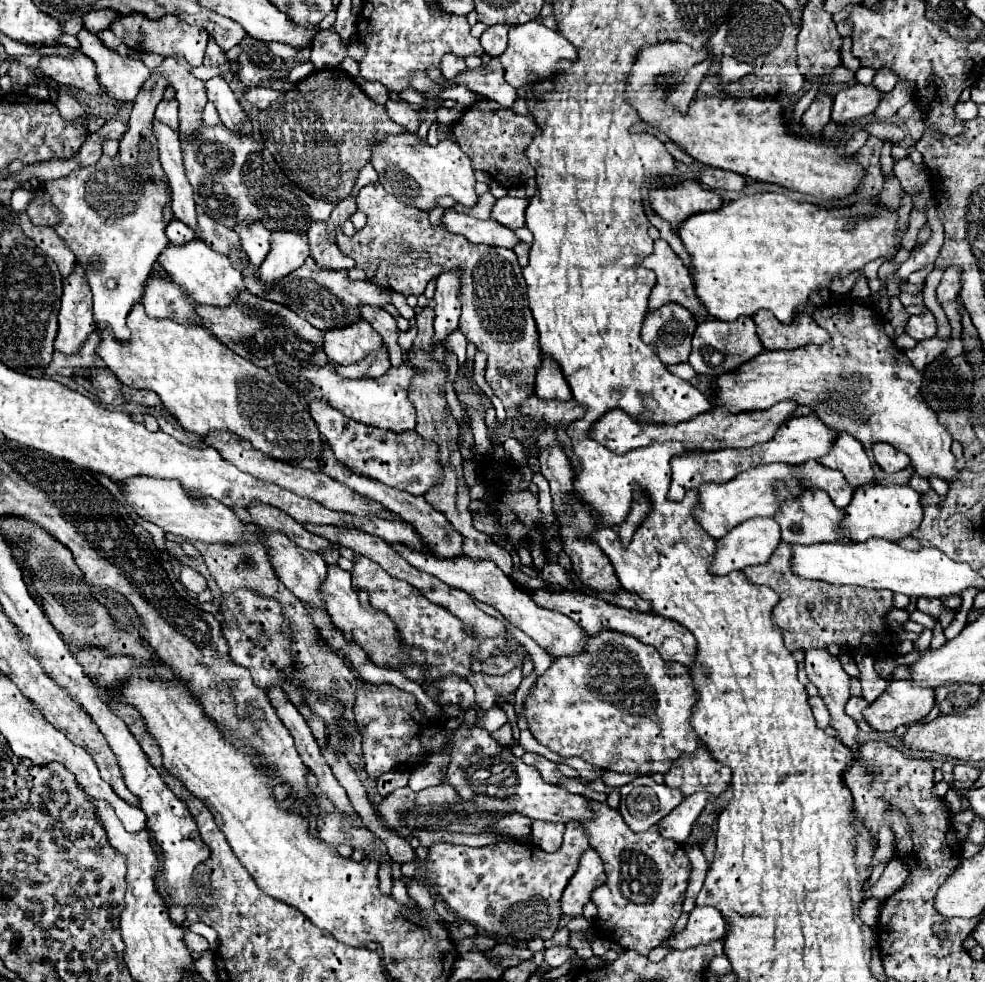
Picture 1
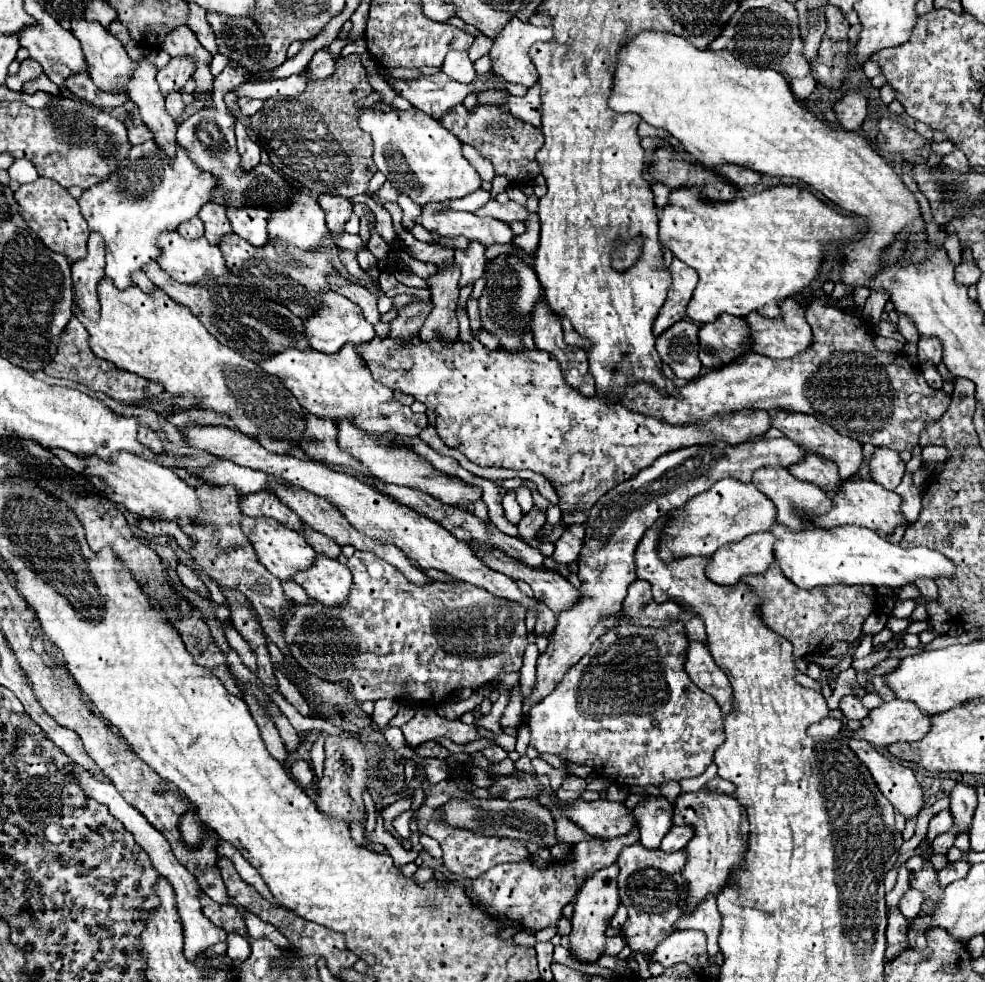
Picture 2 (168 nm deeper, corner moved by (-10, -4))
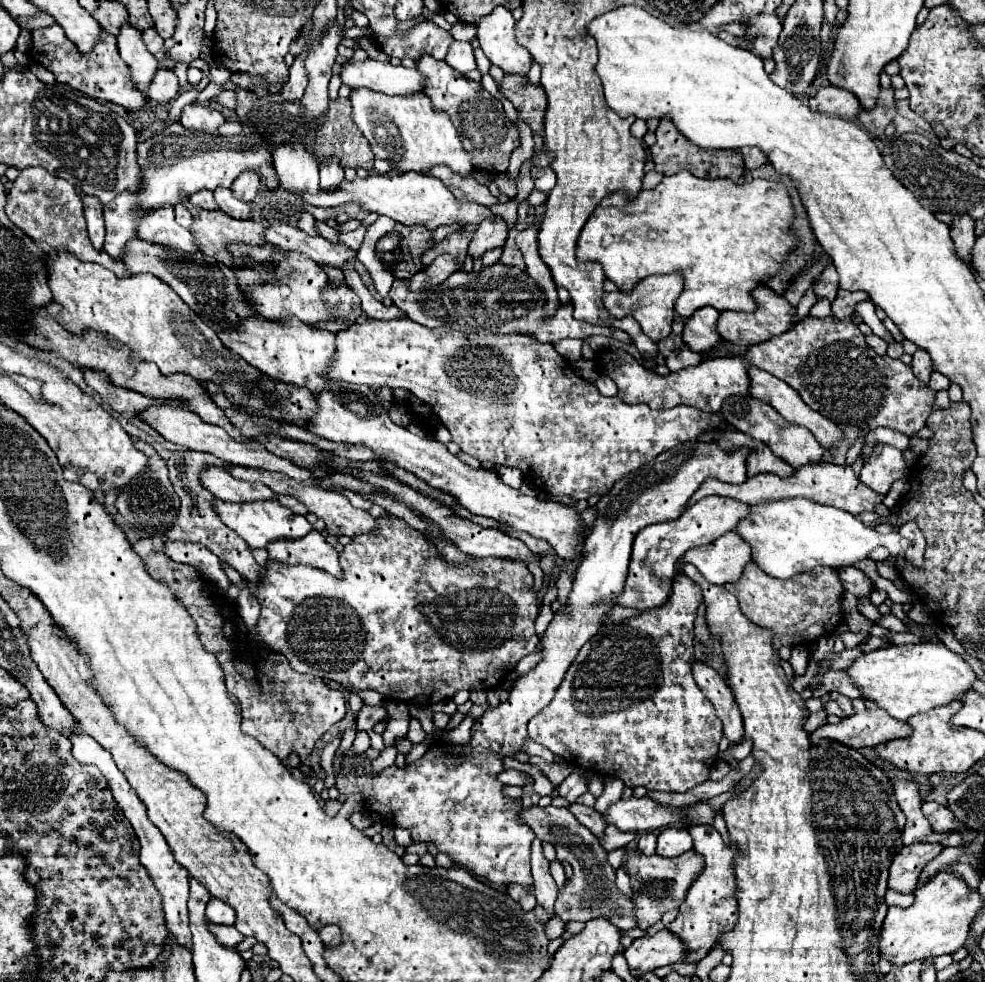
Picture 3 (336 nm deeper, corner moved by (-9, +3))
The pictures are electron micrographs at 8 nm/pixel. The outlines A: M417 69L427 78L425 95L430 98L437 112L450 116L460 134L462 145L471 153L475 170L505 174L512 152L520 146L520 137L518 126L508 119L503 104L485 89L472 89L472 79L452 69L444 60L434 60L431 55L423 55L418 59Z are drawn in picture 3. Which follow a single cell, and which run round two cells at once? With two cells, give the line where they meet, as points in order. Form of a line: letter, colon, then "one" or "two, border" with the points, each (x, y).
A: one

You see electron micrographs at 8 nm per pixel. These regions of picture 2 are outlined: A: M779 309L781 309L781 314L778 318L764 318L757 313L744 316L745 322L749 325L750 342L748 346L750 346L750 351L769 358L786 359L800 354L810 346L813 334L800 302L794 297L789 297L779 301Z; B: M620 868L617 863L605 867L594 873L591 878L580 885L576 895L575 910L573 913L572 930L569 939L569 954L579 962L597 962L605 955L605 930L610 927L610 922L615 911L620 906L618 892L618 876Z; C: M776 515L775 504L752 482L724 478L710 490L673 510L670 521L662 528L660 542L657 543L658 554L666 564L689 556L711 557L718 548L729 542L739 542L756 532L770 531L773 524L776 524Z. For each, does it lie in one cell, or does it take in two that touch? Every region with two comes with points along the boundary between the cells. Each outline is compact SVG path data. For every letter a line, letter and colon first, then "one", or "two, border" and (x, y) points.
A: one
B: one
C: one

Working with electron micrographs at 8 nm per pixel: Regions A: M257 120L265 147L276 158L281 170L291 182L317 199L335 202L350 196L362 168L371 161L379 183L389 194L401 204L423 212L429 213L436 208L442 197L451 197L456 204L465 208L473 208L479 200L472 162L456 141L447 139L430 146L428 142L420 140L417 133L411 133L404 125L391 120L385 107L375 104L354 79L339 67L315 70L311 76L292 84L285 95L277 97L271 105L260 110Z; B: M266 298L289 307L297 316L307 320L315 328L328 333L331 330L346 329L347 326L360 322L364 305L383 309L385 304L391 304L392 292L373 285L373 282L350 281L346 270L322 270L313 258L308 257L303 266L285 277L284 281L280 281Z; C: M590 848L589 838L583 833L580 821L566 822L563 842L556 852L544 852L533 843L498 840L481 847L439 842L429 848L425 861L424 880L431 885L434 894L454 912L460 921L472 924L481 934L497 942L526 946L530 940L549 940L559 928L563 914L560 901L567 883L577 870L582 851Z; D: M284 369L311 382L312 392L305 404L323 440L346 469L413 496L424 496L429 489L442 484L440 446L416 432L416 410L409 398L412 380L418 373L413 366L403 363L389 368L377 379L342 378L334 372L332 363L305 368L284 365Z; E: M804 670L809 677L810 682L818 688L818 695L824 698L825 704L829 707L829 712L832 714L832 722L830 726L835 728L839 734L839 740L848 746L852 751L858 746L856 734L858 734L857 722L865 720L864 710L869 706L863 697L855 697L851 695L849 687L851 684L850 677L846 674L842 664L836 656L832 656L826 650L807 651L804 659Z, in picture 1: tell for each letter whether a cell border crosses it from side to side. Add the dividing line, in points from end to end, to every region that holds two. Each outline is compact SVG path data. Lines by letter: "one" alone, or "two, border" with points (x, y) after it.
A: two, border (407, 131), (389, 134), (383, 138), (373, 148), (371, 160)
B: one
C: one
D: two, border (309, 399), (323, 397), (348, 417), (367, 425), (396, 433), (405, 430), (415, 431)
E: two, border (851, 695), (844, 705), (844, 711), (856, 723)

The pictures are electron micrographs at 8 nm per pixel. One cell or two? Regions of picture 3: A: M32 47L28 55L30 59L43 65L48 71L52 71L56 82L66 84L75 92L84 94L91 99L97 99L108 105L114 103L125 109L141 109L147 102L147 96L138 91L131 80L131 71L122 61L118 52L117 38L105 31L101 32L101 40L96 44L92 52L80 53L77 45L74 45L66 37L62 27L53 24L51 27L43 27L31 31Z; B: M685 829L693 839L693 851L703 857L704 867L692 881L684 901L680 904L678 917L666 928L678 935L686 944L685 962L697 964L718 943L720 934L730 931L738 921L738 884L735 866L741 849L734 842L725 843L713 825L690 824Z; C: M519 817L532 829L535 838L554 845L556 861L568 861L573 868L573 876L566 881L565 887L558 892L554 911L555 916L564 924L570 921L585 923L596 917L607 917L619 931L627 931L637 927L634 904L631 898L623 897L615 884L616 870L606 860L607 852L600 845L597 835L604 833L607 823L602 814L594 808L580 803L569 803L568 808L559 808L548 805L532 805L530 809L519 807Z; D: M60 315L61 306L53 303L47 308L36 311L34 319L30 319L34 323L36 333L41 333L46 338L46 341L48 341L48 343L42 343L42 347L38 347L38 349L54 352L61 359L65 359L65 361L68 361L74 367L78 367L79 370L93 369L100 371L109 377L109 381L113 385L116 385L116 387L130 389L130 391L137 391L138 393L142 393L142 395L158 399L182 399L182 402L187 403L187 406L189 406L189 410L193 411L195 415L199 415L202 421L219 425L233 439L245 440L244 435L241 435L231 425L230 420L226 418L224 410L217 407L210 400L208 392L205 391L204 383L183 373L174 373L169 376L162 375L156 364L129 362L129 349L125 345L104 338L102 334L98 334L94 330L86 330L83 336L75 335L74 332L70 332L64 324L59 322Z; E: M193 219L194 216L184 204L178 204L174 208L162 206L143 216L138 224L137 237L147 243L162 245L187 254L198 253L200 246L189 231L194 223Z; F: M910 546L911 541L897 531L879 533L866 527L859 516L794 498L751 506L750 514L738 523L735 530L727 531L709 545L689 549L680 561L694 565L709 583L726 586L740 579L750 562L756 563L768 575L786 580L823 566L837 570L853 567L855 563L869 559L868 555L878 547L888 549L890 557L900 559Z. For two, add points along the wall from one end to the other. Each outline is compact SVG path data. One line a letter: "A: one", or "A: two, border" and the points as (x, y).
A: one
B: one
C: two, border (567, 808), (575, 818), (596, 836)
D: one
E: two, border (173, 208), (175, 220), (181, 226), (188, 229)
F: two, border (735, 529), (752, 547), (753, 561)

